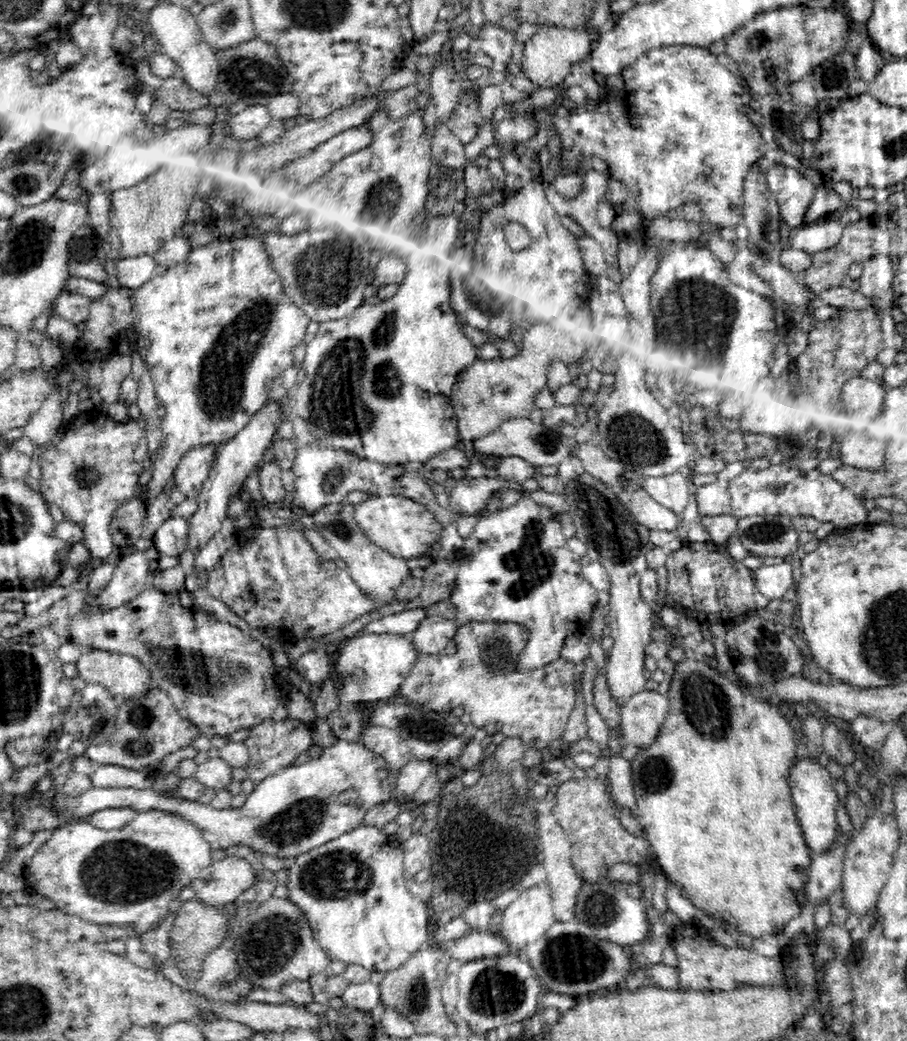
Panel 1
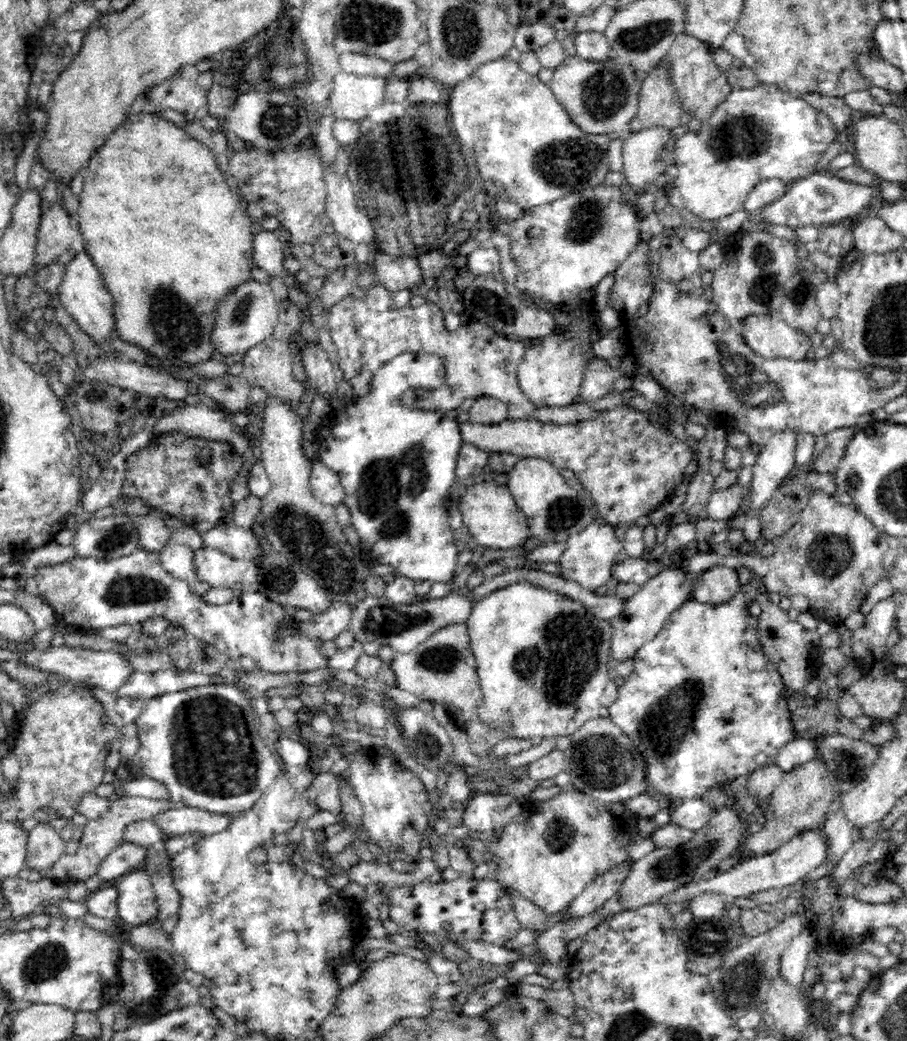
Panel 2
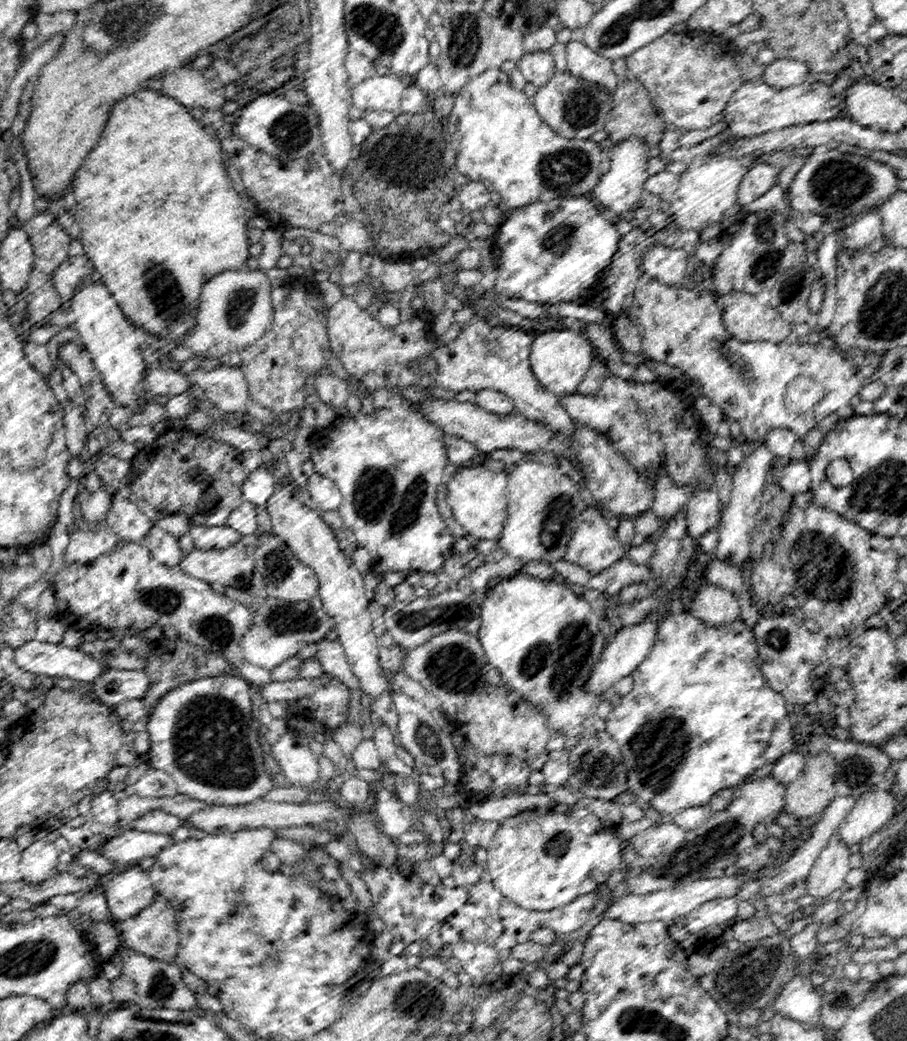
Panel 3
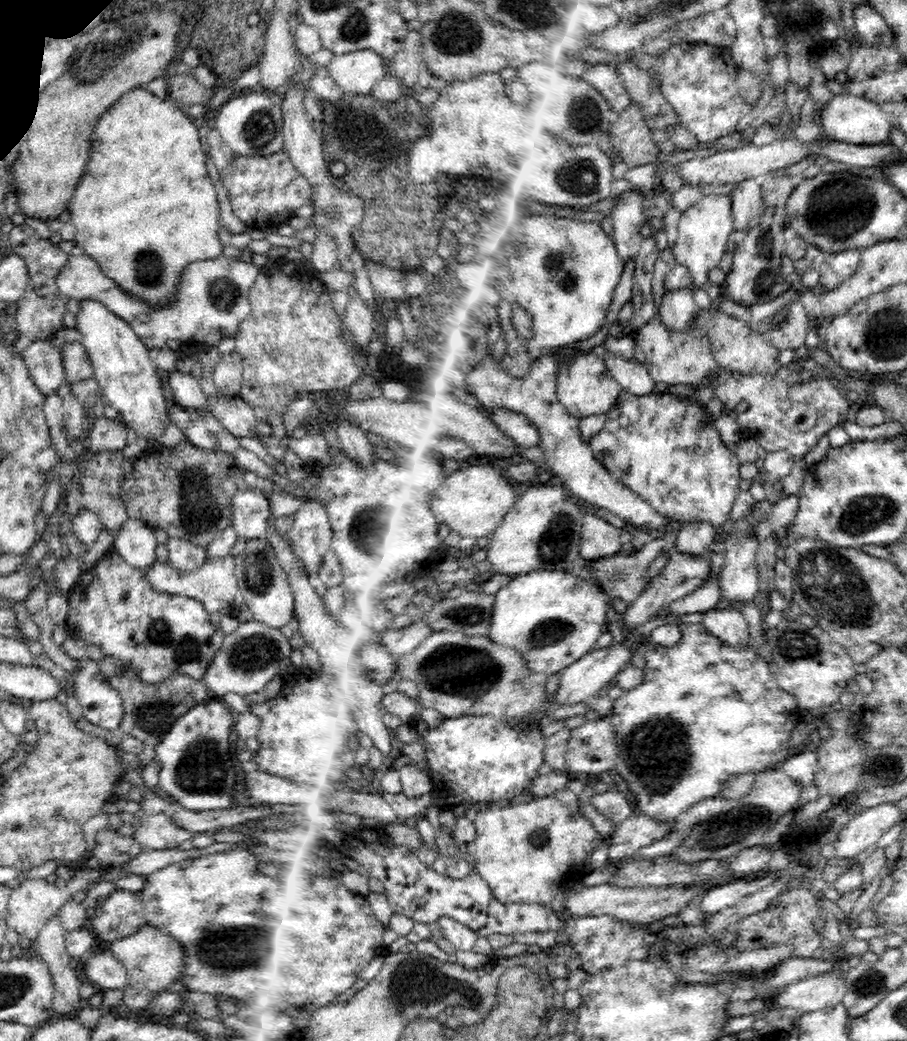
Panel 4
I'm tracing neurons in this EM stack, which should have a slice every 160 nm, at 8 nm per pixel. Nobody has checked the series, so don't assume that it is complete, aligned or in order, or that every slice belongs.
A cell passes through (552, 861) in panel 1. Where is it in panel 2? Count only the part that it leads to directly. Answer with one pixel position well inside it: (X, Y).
(350, 224)

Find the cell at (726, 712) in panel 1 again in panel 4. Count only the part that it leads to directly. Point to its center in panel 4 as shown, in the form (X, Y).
(147, 208)

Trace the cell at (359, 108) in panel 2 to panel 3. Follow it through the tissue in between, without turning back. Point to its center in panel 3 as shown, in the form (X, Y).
(383, 92)

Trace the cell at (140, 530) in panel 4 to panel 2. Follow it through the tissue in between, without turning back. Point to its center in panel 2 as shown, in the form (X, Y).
(177, 559)

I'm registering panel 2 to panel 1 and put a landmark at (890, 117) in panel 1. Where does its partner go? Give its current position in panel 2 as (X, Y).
(64, 991)

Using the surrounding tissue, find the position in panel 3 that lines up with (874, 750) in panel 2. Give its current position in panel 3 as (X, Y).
(880, 758)

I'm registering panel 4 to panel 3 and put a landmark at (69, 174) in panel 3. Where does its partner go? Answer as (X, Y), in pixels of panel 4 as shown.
(71, 189)

